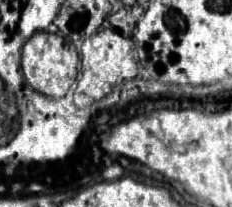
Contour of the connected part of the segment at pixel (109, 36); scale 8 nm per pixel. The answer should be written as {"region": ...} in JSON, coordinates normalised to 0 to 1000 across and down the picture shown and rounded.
{"region":[[[427,140],[384,188],[366,188],[349,227],[349,382],[323,430],[323,507],[332,527],[384,517],[392,498],[470,459],[496,411],[556,391],[591,362],[591,295],[573,275],[573,198],[530,179],[487,140]]]}

